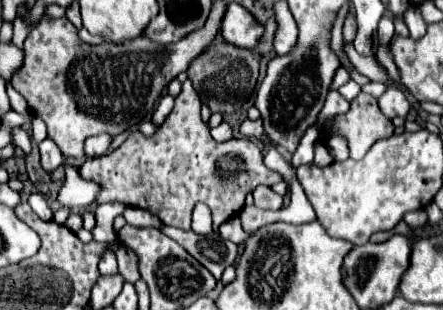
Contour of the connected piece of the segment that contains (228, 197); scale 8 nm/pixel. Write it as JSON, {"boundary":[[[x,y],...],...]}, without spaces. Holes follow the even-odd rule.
{"boundary":[[[184,81],[172,113],[152,137],[144,137],[134,129],[116,151],[88,159],[80,167],[80,175],[102,187],[98,203],[120,201],[154,213],[164,225],[190,229],[192,209],[202,201],[210,207],[212,225],[218,229],[244,207],[244,197],[252,193],[256,185],[282,181],[276,171],[270,171],[262,163],[262,151],[252,141],[230,139],[226,143],[214,143],[210,129],[204,125],[198,111],[198,95],[194,87],[190,87],[190,81]],[[230,157],[238,159],[238,169],[234,171],[222,167]]]}

